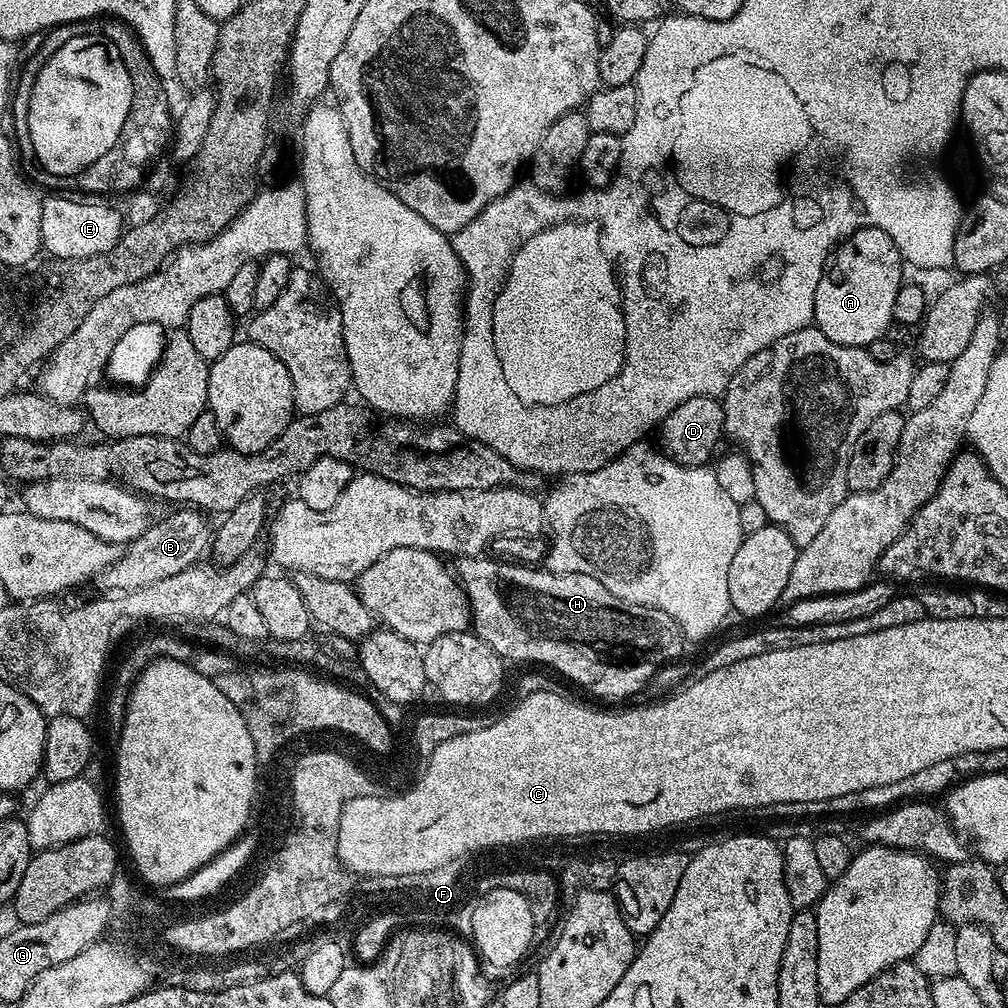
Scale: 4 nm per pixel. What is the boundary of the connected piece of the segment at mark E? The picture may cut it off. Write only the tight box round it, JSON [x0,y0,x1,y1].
[40,194,126,261]

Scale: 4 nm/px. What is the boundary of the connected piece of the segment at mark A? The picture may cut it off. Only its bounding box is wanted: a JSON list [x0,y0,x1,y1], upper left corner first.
[812,228,905,348]

